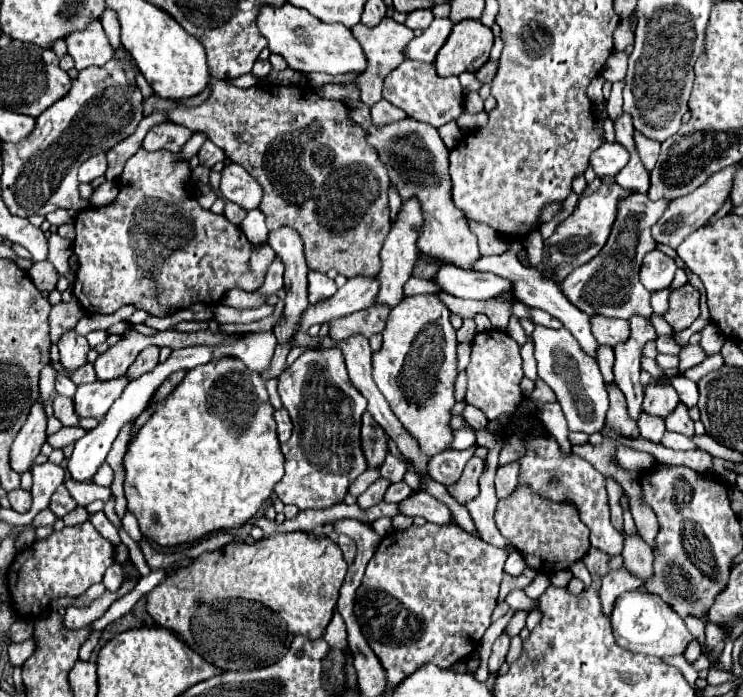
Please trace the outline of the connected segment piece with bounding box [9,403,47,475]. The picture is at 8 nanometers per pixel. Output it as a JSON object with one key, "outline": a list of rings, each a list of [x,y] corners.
{"outline":[[[35,403],[9,451],[9,465],[19,475],[29,471],[35,457],[41,453],[41,447],[47,437],[45,429],[47,429],[47,417],[43,411],[43,403]]]}

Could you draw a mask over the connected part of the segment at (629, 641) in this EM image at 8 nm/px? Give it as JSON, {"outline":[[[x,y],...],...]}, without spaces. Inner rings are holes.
{"outline":[[[643,587],[623,593],[619,601],[615,601],[615,609],[611,613],[613,623],[613,635],[617,643],[635,653],[647,653],[655,657],[667,657],[667,655],[683,655],[687,645],[693,641],[693,635],[685,627],[683,619],[659,597],[647,593]]]}

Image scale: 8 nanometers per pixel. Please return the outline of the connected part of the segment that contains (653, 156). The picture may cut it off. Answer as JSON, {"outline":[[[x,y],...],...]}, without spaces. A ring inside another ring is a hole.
{"outline":[[[639,131],[635,133],[635,145],[639,151],[639,157],[645,165],[647,171],[651,171],[655,167],[655,161],[659,157],[659,141],[649,141],[647,137],[643,137]]]}

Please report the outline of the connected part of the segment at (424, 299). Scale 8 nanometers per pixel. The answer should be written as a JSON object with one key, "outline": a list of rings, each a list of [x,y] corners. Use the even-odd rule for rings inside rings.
{"outline":[[[413,295],[405,297],[395,309],[391,309],[387,327],[383,331],[383,347],[373,353],[373,379],[379,391],[389,401],[393,413],[403,427],[419,441],[419,447],[427,455],[437,455],[449,449],[453,431],[447,427],[451,419],[451,407],[455,405],[453,381],[457,377],[457,339],[455,329],[449,323],[449,309],[437,295]]]}

